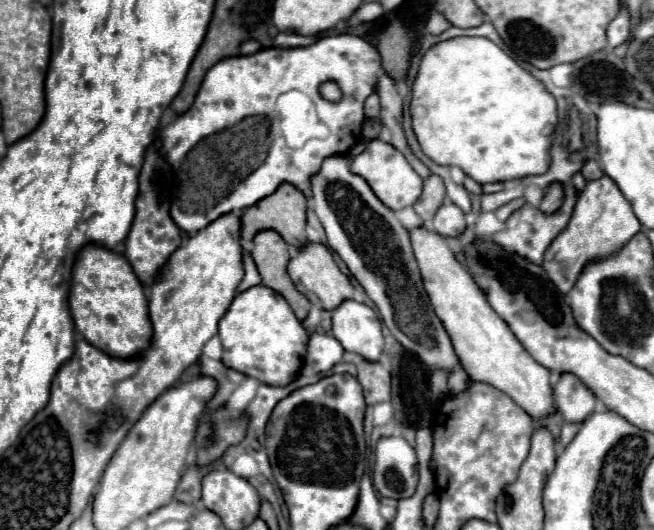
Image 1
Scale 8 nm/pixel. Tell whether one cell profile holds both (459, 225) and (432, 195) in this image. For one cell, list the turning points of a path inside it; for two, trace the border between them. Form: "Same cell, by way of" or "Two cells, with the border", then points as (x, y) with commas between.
Two cells, with the border (431, 227), (431, 222), (433, 221), (436, 211), (438, 211), (438, 209), (444, 203)

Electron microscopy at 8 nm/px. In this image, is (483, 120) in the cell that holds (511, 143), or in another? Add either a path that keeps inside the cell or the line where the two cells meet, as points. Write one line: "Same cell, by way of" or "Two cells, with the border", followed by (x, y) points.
Same cell, by way of (507, 124)

